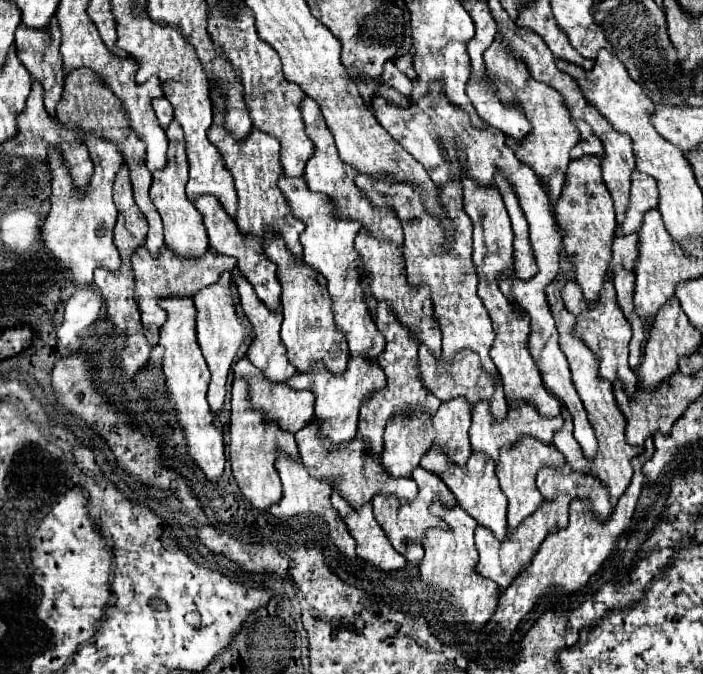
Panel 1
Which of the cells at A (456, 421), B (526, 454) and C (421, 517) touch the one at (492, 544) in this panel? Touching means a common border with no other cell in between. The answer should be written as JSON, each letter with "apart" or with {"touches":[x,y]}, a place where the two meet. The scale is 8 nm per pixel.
{"A":"apart","B":{"touches":[526,517]},"C":"apart"}

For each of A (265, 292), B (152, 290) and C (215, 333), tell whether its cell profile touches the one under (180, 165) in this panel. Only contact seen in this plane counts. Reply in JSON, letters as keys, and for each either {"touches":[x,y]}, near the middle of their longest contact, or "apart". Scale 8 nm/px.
{"A":{"touches":[203,222]},"B":{"touches":[184,258]},"C":"apart"}

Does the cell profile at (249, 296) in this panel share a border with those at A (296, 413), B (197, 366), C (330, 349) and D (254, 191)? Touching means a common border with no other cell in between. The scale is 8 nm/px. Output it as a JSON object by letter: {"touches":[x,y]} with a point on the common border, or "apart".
{"A":{"touches":[262,372]},"B":"apart","C":{"touches":[283,342]},"D":"apart"}

